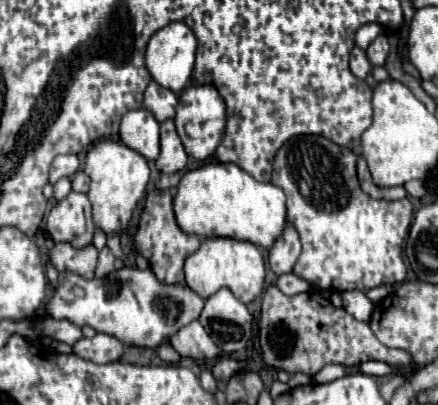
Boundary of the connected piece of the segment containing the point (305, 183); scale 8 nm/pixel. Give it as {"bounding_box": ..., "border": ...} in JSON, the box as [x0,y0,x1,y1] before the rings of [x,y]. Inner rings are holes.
{"bounding_box":[272,135,412,291],"border":[[[300,135],[286,141],[274,157],[272,183],[286,193],[288,221],[296,227],[302,241],[302,253],[294,265],[294,275],[312,287],[332,291],[370,291],[380,285],[400,285],[406,279],[402,245],[412,223],[412,203],[408,199],[386,201],[372,199],[360,189],[356,177],[356,153],[318,135]]]}

